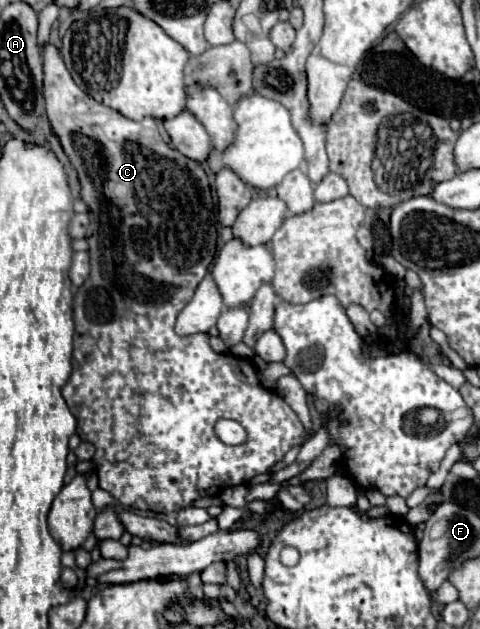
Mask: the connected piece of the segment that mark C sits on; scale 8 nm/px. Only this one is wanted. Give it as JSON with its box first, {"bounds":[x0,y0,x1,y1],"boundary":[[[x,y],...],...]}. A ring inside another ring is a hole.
{"bounds":[41,44,307,512],"boundary":[[[45,44],[41,48],[43,56],[43,94],[45,94],[45,112],[49,116],[51,132],[57,136],[63,152],[69,156],[71,166],[75,168],[81,184],[81,200],[89,206],[89,230],[87,230],[87,242],[89,242],[89,254],[91,254],[91,274],[83,282],[83,286],[75,294],[75,304],[73,304],[73,320],[75,320],[75,338],[73,338],[73,372],[63,386],[61,394],[71,408],[73,416],[77,418],[77,434],[81,440],[87,440],[95,446],[95,470],[99,476],[99,486],[109,492],[121,506],[125,508],[135,508],[135,510],[153,510],[153,512],[177,512],[179,508],[191,506],[195,500],[203,496],[217,496],[221,494],[223,488],[227,486],[237,486],[237,484],[247,484],[253,476],[269,472],[273,464],[281,462],[287,450],[295,444],[301,444],[307,434],[303,424],[299,422],[297,414],[291,410],[291,406],[277,394],[269,392],[267,388],[261,386],[261,382],[255,376],[253,364],[239,360],[233,354],[217,354],[209,346],[209,335],[206,333],[197,333],[191,336],[177,336],[173,326],[177,314],[187,306],[187,302],[193,298],[199,282],[203,280],[197,272],[195,266],[203,260],[203,248],[211,248],[211,260],[215,254],[215,242],[217,242],[217,218],[213,210],[213,198],[211,198],[211,188],[205,170],[199,166],[199,162],[183,156],[181,152],[169,148],[155,124],[153,118],[143,118],[139,122],[129,120],[121,116],[119,112],[95,102],[89,94],[85,94],[71,78],[69,70],[63,64],[63,58],[59,50],[53,44]],[[219,418],[229,418],[237,420],[245,430],[247,430],[247,440],[239,446],[225,446],[213,432],[213,426]]]}

